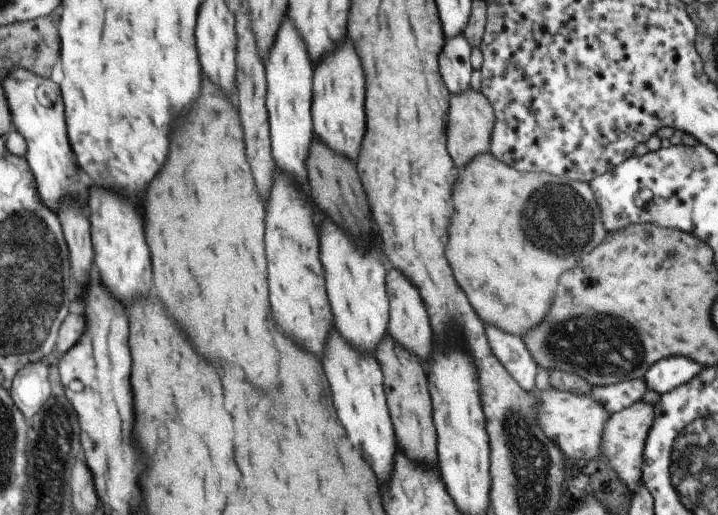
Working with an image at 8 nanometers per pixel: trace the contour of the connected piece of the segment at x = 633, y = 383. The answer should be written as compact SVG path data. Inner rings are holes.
M631 379L612 385L594 386L588 396L612 414L634 402L642 401L646 390L642 379Z

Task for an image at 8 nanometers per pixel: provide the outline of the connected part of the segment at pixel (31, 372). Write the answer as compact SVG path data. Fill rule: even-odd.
M45 362L29 363L16 376L11 394L26 418L33 418L52 395L49 365Z

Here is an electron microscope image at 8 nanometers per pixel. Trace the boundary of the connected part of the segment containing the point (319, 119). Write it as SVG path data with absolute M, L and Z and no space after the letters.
M349 40L329 56L329 60L322 60L315 66L314 75L314 101L312 106L314 128L316 136L325 141L329 148L337 154L343 154L347 158L355 158L359 152L359 142L365 130L365 116L363 116L363 70L359 64L359 58L351 46Z

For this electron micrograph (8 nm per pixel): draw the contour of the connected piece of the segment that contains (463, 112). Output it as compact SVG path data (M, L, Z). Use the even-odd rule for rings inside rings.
M469 88L459 94L453 93L453 108L449 108L449 156L457 160L457 166L463 166L471 156L490 152L491 129L494 112L483 93Z

